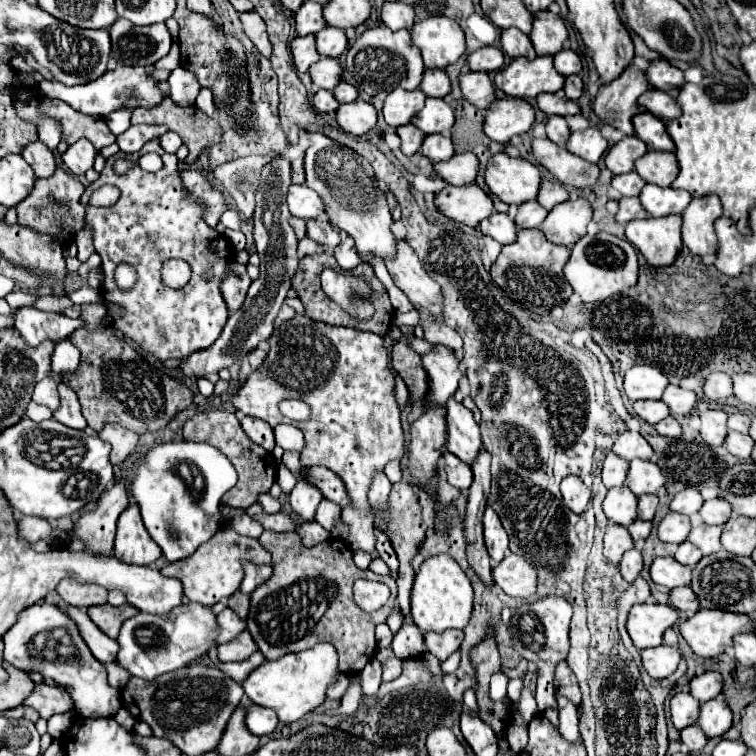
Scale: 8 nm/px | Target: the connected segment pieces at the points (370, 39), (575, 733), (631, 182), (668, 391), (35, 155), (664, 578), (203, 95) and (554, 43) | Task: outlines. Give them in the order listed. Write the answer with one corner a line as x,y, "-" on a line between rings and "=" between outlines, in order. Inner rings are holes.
377,26
365,30
347,50
345,70
355,78
357,88
369,96
385,98
395,88
415,90
425,72
419,48
411,46
409,30
389,30
387,26
=
557,698
559,704
559,732
563,738
567,738
569,742
581,742
579,736
579,720
577,720
577,706
571,704
567,698
=
635,170
627,172
627,174
619,174
619,176
613,176
611,180
611,186
621,192
623,196
639,196
641,188
645,186
645,182
639,178
639,174
=
669,384
669,386
665,388
661,400
669,406
671,414
689,414
689,412
693,410
695,402
697,402
697,396
695,396
695,392
691,392
691,390
683,390
683,388
679,388
679,386
=
35,140
35,142
27,144
27,148
23,148
21,156
35,170
37,178
49,178
55,172
55,168
57,168
53,152
41,140
=
655,558
649,574
655,584
665,588
677,588
677,586
689,586
691,584
691,568
679,564
675,558
=
199,90
199,98
197,98
197,106
199,108
205,108
205,112
207,114
215,114
215,104
213,104
213,94
211,94
211,90
=
539,10
533,14
533,30
529,34
537,56
555,54
563,48
567,40
567,28
557,14
549,10

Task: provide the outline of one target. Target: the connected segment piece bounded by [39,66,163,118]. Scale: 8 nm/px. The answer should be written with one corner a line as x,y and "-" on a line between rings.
117,66
115,70
107,70
101,78
93,80
91,84
81,84
81,86
73,86
73,88
67,88
55,80
43,80
43,82
39,82
39,92
47,98
59,98
59,100
67,102
77,112
83,112
89,116
101,116
101,118
123,106
153,108
155,104
159,104
163,100
163,94
157,90
157,82
151,78
147,82
145,68
129,68
129,66

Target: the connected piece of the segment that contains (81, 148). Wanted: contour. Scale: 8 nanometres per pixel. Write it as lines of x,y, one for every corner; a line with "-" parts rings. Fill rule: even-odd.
77,140
75,144
71,144
67,148
67,152
63,154
63,162
67,164
67,168
81,176
85,174
89,168
93,168
93,162
95,162
95,156
97,156
97,148
89,142
89,140

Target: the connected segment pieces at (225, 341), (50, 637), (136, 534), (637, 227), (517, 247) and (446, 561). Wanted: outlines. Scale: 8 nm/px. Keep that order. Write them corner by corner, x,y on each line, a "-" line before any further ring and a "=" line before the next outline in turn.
275,158
271,164
267,164
263,168
261,174
261,184
257,190
257,208
253,214
255,220
255,246
257,246
257,254
261,258
261,274
259,278
251,284
247,298
243,302
243,306
239,310
235,310
221,336
215,340
215,344
211,348
205,350
197,350
193,352
183,364
181,370
187,376
199,376
203,372
219,372
221,368
229,368
233,362
239,362
245,354
249,354
261,340
267,340
273,332
273,322
275,316
291,288
291,278
297,270
297,238
293,228
289,226
289,210
287,210
287,202
285,202
285,194
287,188
291,186
291,168
289,162
283,158
=
37,602
19,614
17,622
5,632
3,660
23,672
39,672
53,678
73,698
79,716
111,718
121,708
119,690
107,684
105,666
89,652
77,626
53,604
=
137,504
125,508
119,516
113,554
125,564
135,566
151,566
161,558
161,548
151,540
149,532
145,530
=
681,216
633,220
625,226
625,236
651,266
669,266
681,250
=
519,230
517,240
503,246
499,258
491,266
491,278
513,302
523,306
525,310
543,316
549,314
553,306
563,304
573,294
573,288
563,276
563,266
567,260
569,248
547,242
541,230
=
449,554
427,558
415,574
411,590
411,616
421,632
443,632
447,628
465,628
473,608
473,588
465,572

